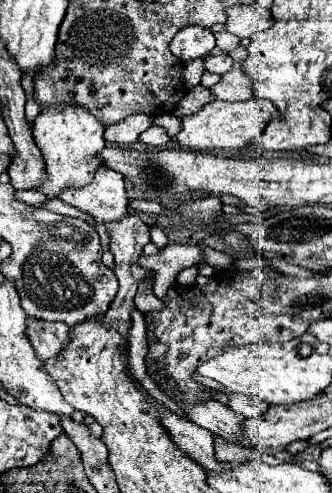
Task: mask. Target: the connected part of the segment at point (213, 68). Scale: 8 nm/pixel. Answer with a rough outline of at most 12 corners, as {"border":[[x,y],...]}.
{"border":[[228,54],[210,56],[206,70],[226,74],[234,68],[234,60]]}

